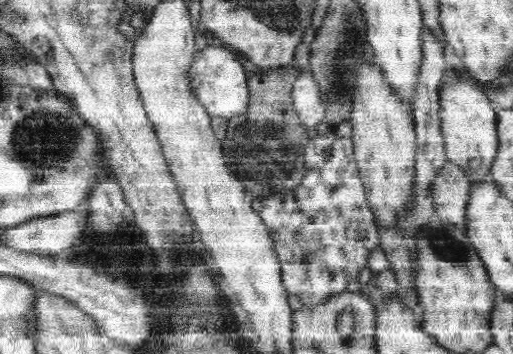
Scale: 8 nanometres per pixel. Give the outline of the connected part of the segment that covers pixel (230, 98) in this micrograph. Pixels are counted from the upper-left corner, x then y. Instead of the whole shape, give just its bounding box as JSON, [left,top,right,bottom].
[190,46,250,117]

